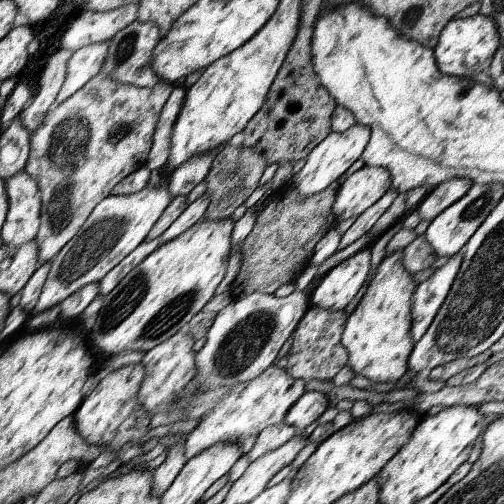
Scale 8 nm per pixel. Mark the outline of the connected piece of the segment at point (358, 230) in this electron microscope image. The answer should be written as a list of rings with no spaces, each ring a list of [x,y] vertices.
[[[390,188],[388,192],[367,208],[360,216],[358,216],[355,223],[346,230],[346,232],[341,236],[340,244],[338,245],[338,250],[342,250],[346,248],[346,246],[350,246],[352,242],[356,242],[358,238],[360,238],[363,234],[366,234],[371,230],[371,228],[378,222],[378,219],[388,208],[390,208],[390,204],[394,202],[394,199],[398,196],[398,193]]]

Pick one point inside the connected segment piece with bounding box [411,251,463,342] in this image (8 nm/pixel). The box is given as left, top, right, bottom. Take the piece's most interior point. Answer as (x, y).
(428, 297)

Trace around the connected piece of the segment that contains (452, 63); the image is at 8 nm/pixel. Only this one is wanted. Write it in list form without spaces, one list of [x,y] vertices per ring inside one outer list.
[[[477,13],[466,18],[454,18],[442,29],[433,48],[441,73],[453,77],[471,77],[488,70],[501,43],[501,36],[492,17]]]

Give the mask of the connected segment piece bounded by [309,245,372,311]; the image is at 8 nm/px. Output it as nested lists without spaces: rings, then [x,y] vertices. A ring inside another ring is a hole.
[[[371,245],[332,267],[310,293],[310,306],[339,311],[358,294],[370,274]]]

